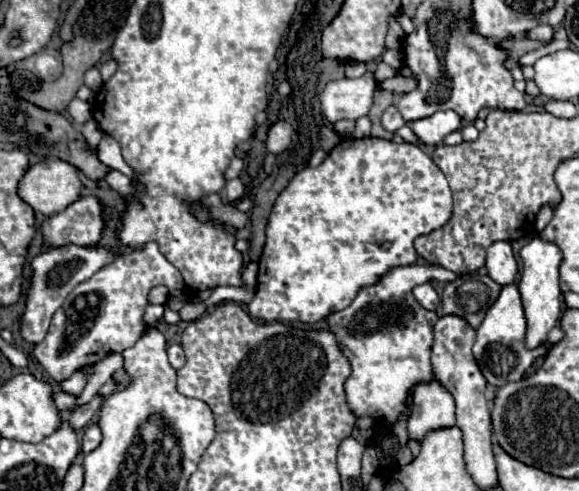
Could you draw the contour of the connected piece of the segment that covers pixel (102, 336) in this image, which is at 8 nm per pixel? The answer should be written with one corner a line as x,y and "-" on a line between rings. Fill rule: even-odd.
147,242
145,248
141,248
141,250
129,250
129,252
121,254
109,266
103,266
89,280
81,282
65,298
63,306
53,314
51,328
49,328
45,340
35,344
33,356
45,368
45,372
49,376
71,376
73,372
77,372
83,366
97,364
99,360
103,360
111,352
121,352
121,350
133,346
137,342
137,338
141,338
141,334
145,330
143,314
145,314
145,308
147,308
147,296
149,296
149,290
153,286
157,286
157,284
165,284
167,288
171,288
169,292
173,296
179,296
179,294
187,292
181,272
159,252
157,242

